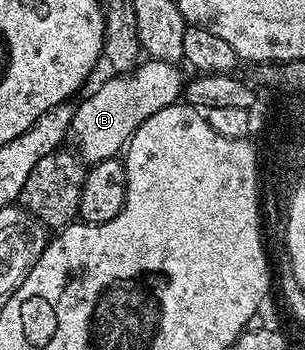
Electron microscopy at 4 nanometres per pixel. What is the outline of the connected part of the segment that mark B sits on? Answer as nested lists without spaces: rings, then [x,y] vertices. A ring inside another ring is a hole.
[[[145,59],[136,65],[131,74],[110,78],[96,93],[83,97],[81,104],[75,105],[74,118],[70,129],[70,144],[75,149],[81,160],[89,165],[97,164],[103,160],[119,157],[125,151],[126,145],[132,135],[146,122],[146,118],[154,118],[158,110],[166,110],[166,106],[177,103],[181,99],[186,76],[180,73],[181,65],[171,60]]]

